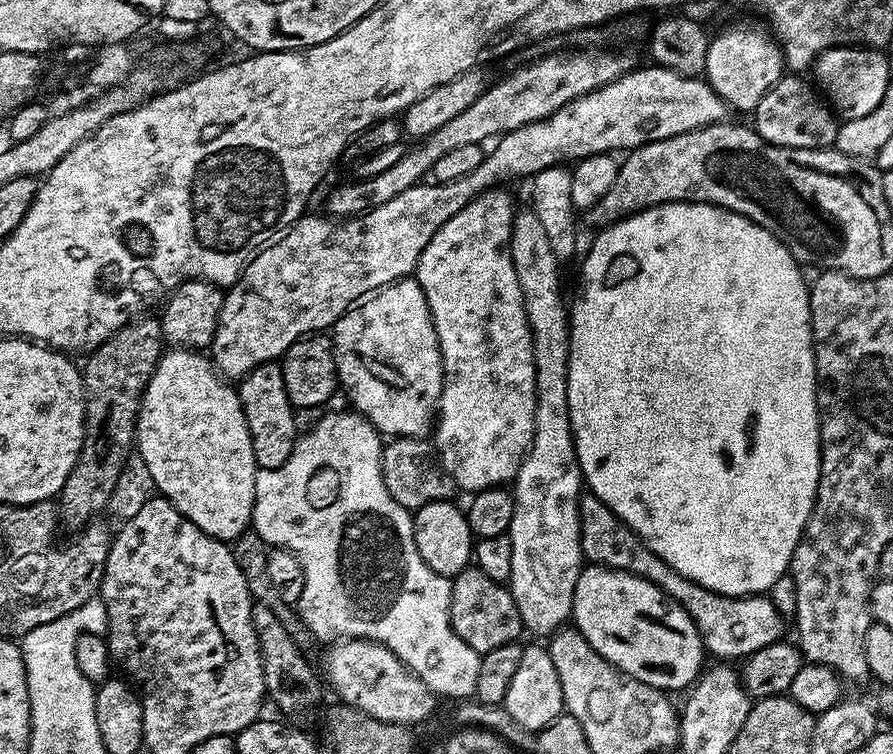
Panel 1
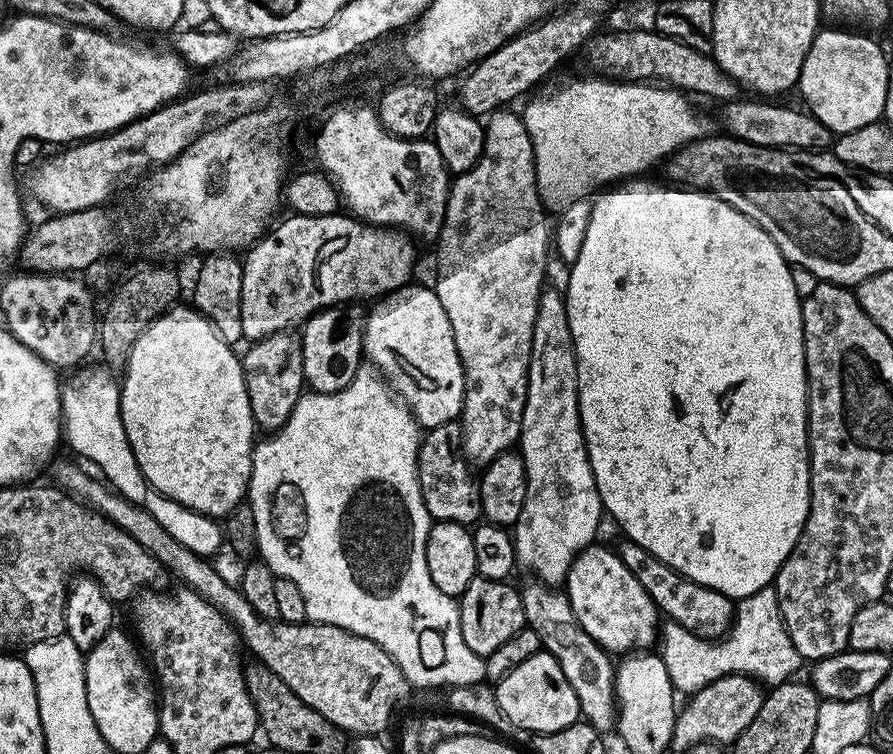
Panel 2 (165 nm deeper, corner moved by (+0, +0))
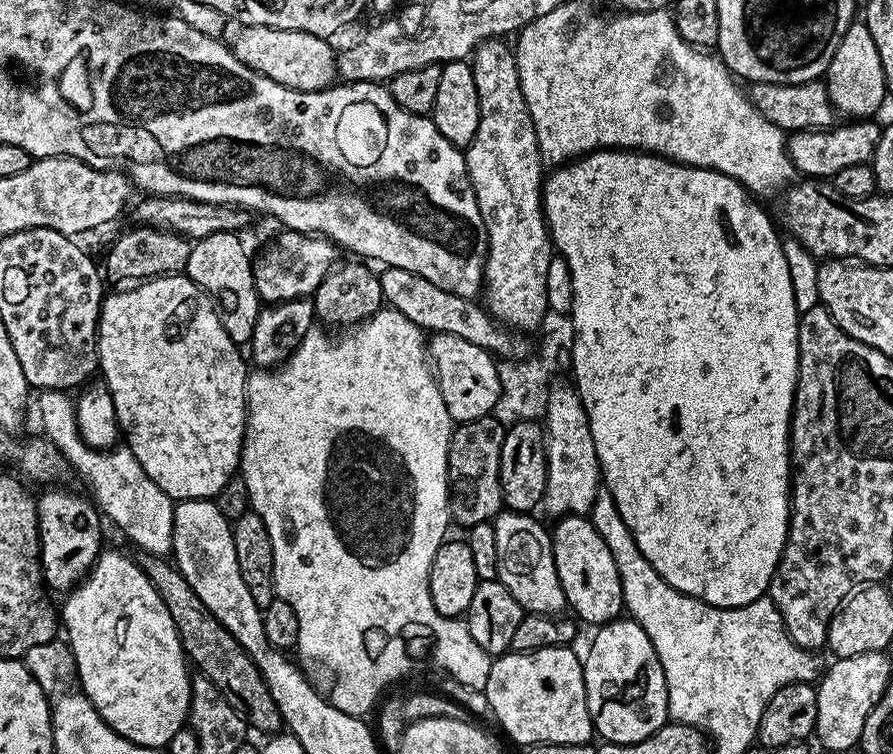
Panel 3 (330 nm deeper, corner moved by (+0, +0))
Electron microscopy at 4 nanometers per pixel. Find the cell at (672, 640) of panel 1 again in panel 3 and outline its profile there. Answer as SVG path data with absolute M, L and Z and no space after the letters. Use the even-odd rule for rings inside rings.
M562 516L555 521L556 529L551 529L552 549L554 550L554 566L558 570L558 582L562 582L564 591L564 603L569 609L577 612L575 615L581 621L592 624L591 626L603 626L617 619L625 611L624 595L622 594L622 582L618 578L618 566L614 566L614 554L610 554L610 546L602 542L602 534L594 530L591 519L588 516Z

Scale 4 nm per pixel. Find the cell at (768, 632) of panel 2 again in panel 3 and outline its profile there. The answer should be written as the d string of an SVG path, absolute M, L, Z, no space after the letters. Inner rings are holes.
M606 490L597 492L590 519L594 530L602 534L602 542L610 546L610 554L614 554L614 566L618 566L627 615L638 626L642 626L642 630L646 630L646 638L650 638L662 662L668 687L668 714L675 723L688 724L691 728L699 728L701 733L713 732L716 736L723 732L732 732L735 728L748 728L751 724L753 727L753 718L762 715L770 698L774 698L774 694L782 690L782 686L819 681L822 675L819 655L799 648L792 641L770 598L761 598L737 608L719 608L688 596L685 592L674 590L674 586L670 586L670 582L663 580L658 570L654 570L650 562L646 562L626 522L622 522L622 514L618 514L614 498Z

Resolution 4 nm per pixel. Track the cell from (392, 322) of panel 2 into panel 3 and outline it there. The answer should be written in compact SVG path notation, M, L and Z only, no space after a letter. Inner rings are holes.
M441 332L435 333L427 341L426 351L434 369L438 390L442 394L442 402L446 402L446 410L456 424L491 416L497 411L495 408L500 400L500 372L496 369L497 361L491 352L482 346L474 346L474 342L466 342L466 338L458 338L458 334Z

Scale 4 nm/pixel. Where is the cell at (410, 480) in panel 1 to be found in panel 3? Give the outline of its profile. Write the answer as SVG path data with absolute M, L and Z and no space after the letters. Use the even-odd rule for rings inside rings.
M495 415L483 416L465 424L456 424L452 429L448 451L448 515L455 523L457 520L464 530L474 527L475 524L487 524L495 520L498 513L505 511L500 482L500 463L506 424L496 419Z

